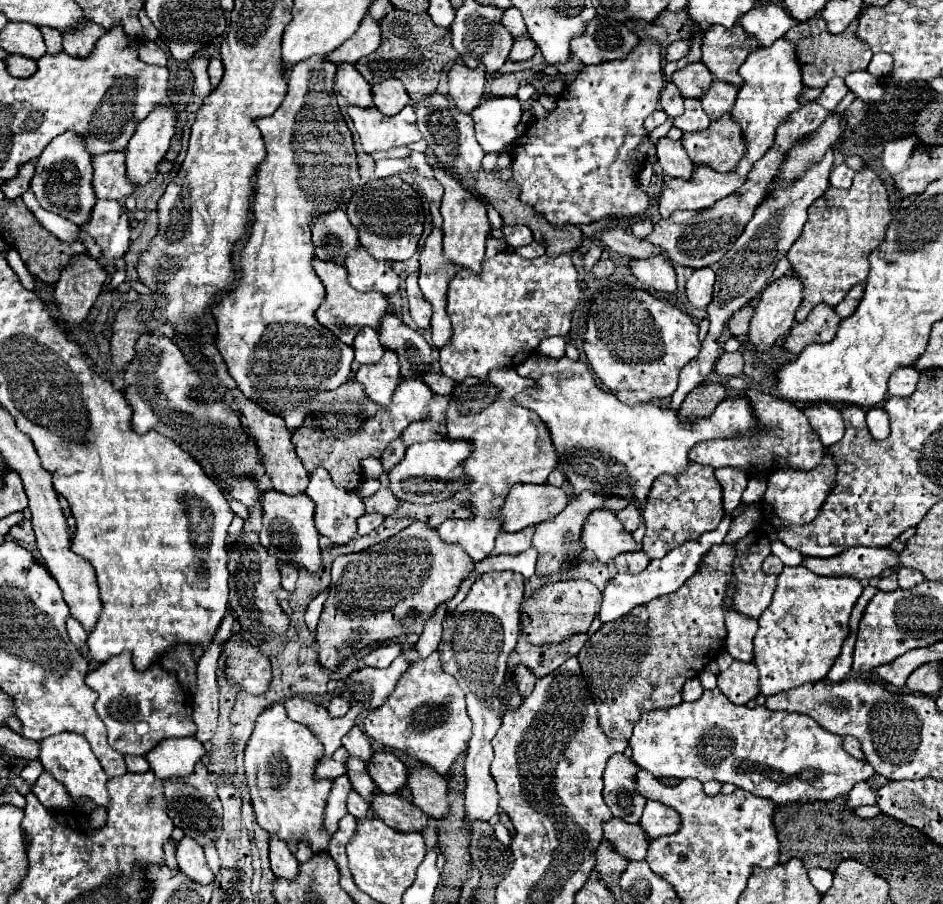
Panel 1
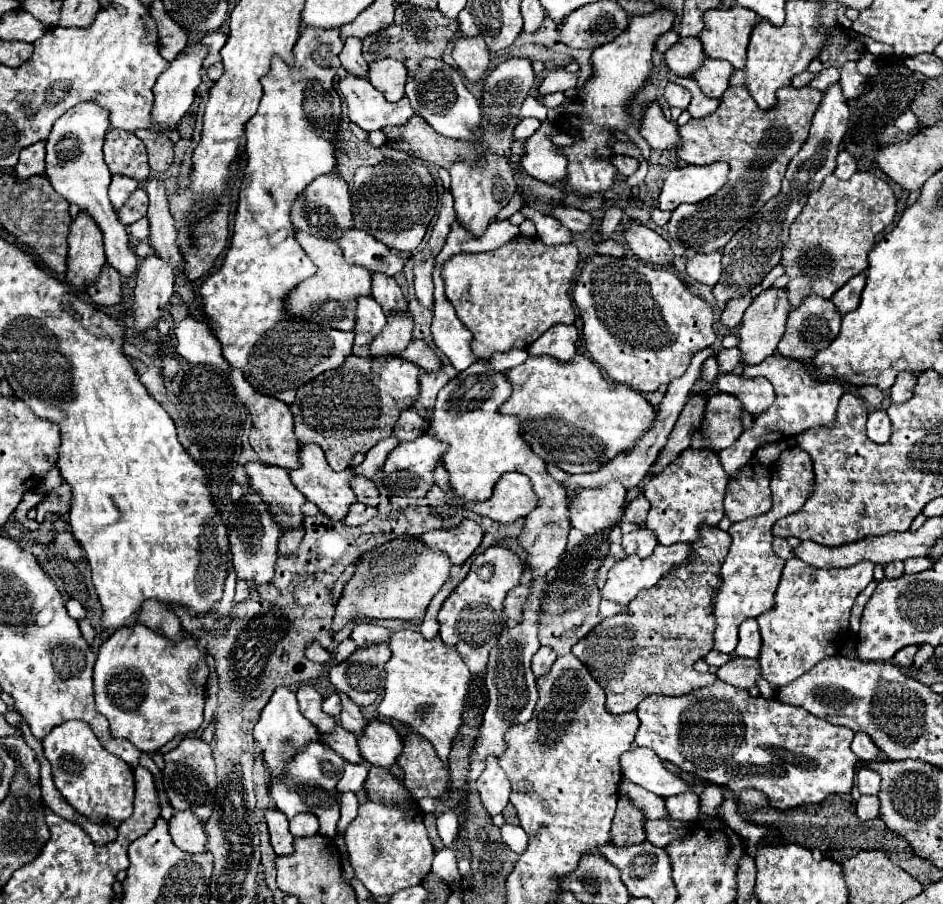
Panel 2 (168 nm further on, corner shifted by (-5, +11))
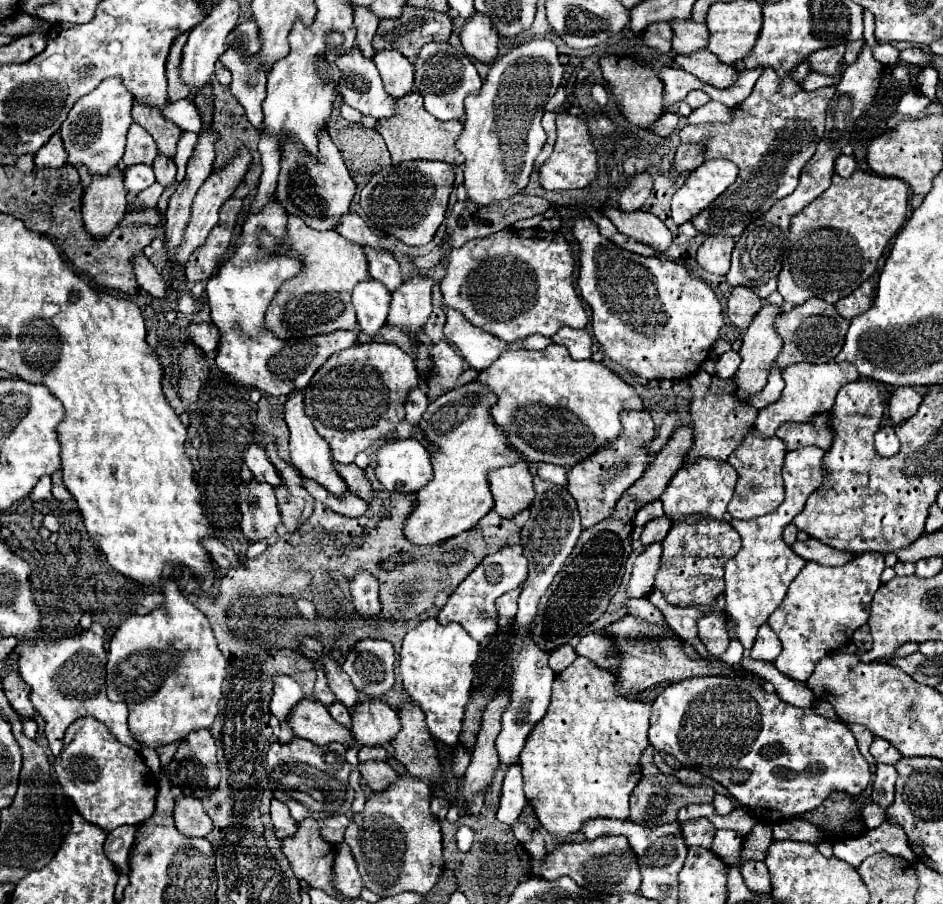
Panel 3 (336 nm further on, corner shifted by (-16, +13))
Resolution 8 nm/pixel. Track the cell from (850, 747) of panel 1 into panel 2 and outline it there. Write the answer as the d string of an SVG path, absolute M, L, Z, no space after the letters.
M857 732L855 734L855 738L853 738L853 742L851 742L851 750L861 758L861 760L877 760L877 756L879 756L879 750L877 750L877 746L873 744L873 740L867 736L867 734L861 734L861 732Z

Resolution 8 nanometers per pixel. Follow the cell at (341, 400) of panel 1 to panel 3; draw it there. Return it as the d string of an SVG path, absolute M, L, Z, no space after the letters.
M354 344L344 352L332 354L320 366L304 388L304 406L316 432L330 444L334 460L350 464L358 452L392 436L396 424L404 420L406 396L418 384L420 374L414 358L396 344Z

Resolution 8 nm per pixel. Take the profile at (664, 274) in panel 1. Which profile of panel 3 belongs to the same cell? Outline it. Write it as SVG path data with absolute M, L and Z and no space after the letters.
M606 206L604 216L612 220L612 224L618 228L618 232L622 232L646 246L652 246L658 252L664 252L672 244L672 234L666 228L666 224L650 212L644 212L644 210L620 212L620 208Z

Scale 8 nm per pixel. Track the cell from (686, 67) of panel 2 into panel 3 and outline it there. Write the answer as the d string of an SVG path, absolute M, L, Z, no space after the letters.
M692 18L688 20L672 20L672 50L676 54L692 54L696 50L706 48L708 44L708 28L706 24L694 24Z

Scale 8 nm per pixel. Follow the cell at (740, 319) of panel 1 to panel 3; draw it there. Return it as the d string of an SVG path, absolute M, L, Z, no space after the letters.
M736 286L726 302L726 314L728 320L738 326L738 328L748 328L752 324L752 318L758 314L758 310L762 308L762 298L746 288L746 286Z

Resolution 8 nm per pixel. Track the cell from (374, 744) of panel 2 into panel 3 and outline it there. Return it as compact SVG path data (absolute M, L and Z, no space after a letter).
M360 698L350 712L352 716L352 734L364 746L382 744L386 746L400 730L400 720L394 708L386 702Z

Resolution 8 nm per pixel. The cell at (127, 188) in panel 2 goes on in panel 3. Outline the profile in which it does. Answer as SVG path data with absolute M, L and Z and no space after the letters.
M138 164L138 166L130 166L124 170L124 184L128 192L142 192L144 188L152 186L154 180L154 172L152 166L148 164Z

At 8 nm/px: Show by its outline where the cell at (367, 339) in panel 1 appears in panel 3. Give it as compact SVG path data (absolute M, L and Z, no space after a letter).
M364 280L352 290L352 304L356 308L360 328L374 336L384 324L390 308L390 292L378 280Z

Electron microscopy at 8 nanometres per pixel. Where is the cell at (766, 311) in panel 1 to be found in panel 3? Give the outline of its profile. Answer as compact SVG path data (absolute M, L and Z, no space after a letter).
M764 304L762 310L756 314L756 320L750 324L750 328L746 330L744 338L742 338L742 348L740 348L740 358L742 358L742 364L736 372L736 376L732 378L734 384L736 384L736 392L734 396L740 400L740 402L746 402L750 396L758 394L764 384L766 384L766 378L768 378L768 372L770 368L774 366L774 358L778 356L778 352L782 350L782 338L778 336L778 332L774 330L774 320L776 316L782 312L782 308L778 306L772 306L772 304Z

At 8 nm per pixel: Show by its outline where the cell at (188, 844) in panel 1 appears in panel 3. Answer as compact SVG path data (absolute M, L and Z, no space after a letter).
M184 796L176 800L174 806L174 820L176 828L186 836L208 836L212 830L212 820L204 812L202 800L194 796Z

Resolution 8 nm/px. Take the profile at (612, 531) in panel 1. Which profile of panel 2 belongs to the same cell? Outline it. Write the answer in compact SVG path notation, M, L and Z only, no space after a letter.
M609 482L599 488L583 488L577 492L577 498L569 504L571 512L571 524L581 530L583 534L597 534L615 528L623 518L623 506L625 506L625 494L627 490L619 482Z

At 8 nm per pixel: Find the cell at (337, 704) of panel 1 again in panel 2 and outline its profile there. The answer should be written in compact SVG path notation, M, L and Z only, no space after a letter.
M335 692L335 694L331 694L325 702L323 702L323 710L327 712L327 714L331 714L331 716L339 716L339 712L341 712L341 698L339 698L339 694Z

